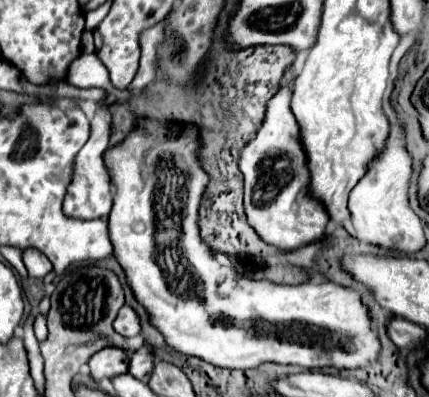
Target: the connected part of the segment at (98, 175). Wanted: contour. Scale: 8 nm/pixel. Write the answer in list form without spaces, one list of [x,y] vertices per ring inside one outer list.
[[[106,97],[104,101],[96,103],[92,121],[90,121],[90,139],[80,149],[74,161],[74,177],[64,197],[64,213],[74,219],[98,219],[102,215],[108,215],[112,209],[112,191],[110,191],[110,177],[106,173],[102,153],[108,147],[108,139],[112,133],[112,113],[110,113],[112,97]]]

